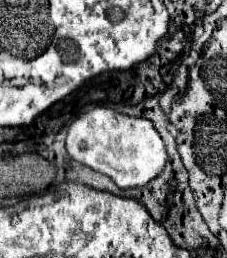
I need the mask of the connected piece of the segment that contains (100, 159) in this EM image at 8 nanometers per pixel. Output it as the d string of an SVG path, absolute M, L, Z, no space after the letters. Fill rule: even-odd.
M93 108L79 116L67 134L67 152L73 160L109 176L119 188L143 188L163 174L169 160L165 142L147 118L133 118L111 108Z

